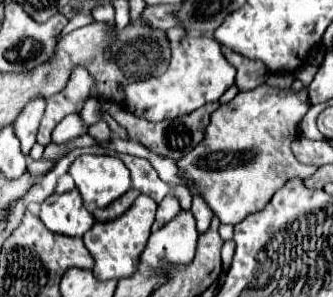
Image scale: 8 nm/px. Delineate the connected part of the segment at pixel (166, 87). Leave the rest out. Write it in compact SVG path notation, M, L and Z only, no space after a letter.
M186 35L178 45L172 45L172 61L162 77L122 85L124 103L130 113L148 121L174 119L178 115L188 115L210 101L218 101L234 83L234 77L236 69L226 61L222 45L216 39Z

